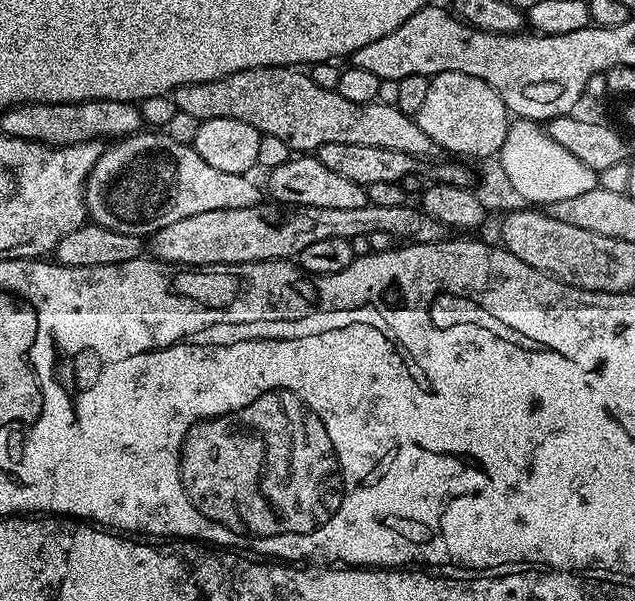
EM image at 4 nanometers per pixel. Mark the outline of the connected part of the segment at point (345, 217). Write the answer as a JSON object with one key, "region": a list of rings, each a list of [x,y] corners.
{"region":[[[259,203],[252,207],[232,207],[220,211],[200,211],[200,215],[188,215],[188,219],[180,219],[176,223],[168,223],[168,227],[160,227],[160,231],[151,233],[148,238],[149,256],[159,261],[169,261],[172,265],[201,267],[204,265],[251,265],[254,261],[284,261],[297,258],[304,247],[316,243],[320,239],[344,239],[351,241],[356,235],[369,237],[373,232],[384,231],[399,238],[402,243],[423,245],[443,240],[448,230],[444,223],[432,219],[426,213],[414,209],[410,203],[396,207],[376,207],[366,204],[364,207],[294,207],[287,211],[277,204]]]}

